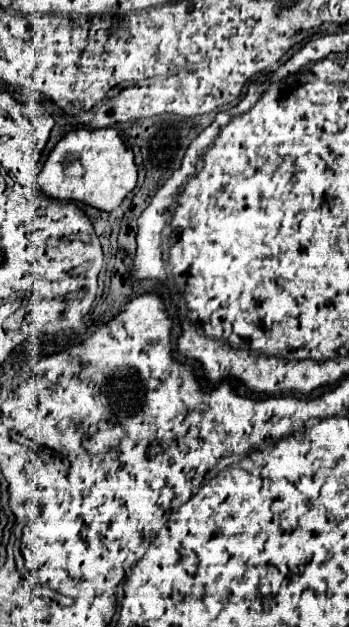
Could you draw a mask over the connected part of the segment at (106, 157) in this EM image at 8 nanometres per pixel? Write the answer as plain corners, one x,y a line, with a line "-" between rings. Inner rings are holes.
116,128
72,130
52,148
38,180
42,192
50,198
84,202
110,212
136,186
134,154

